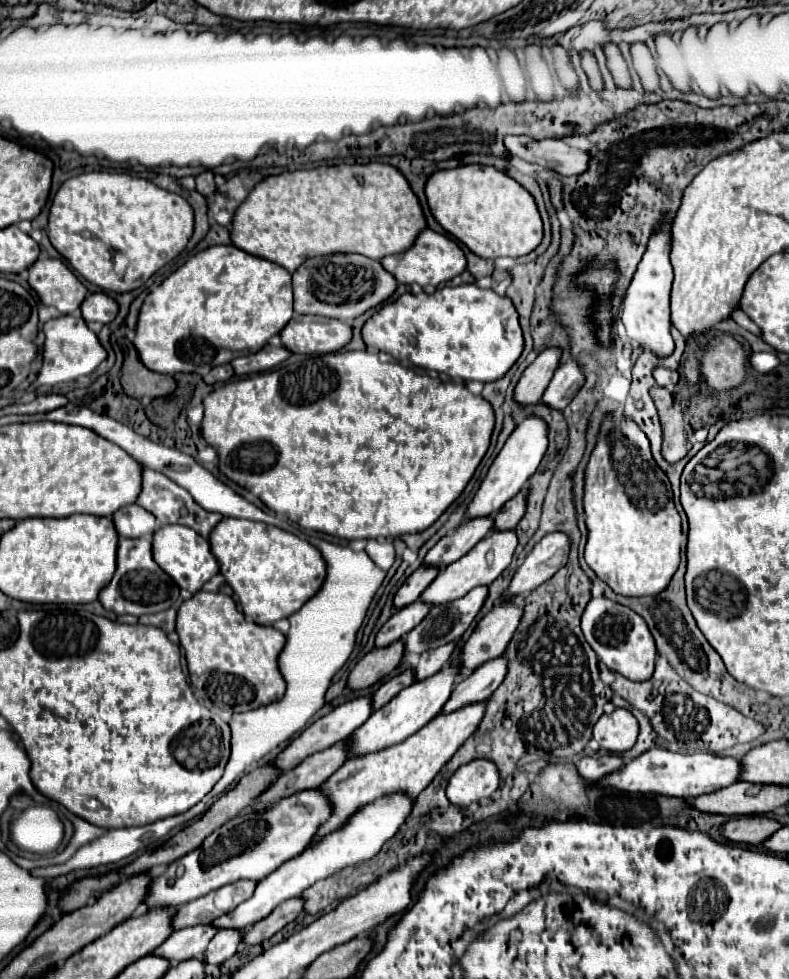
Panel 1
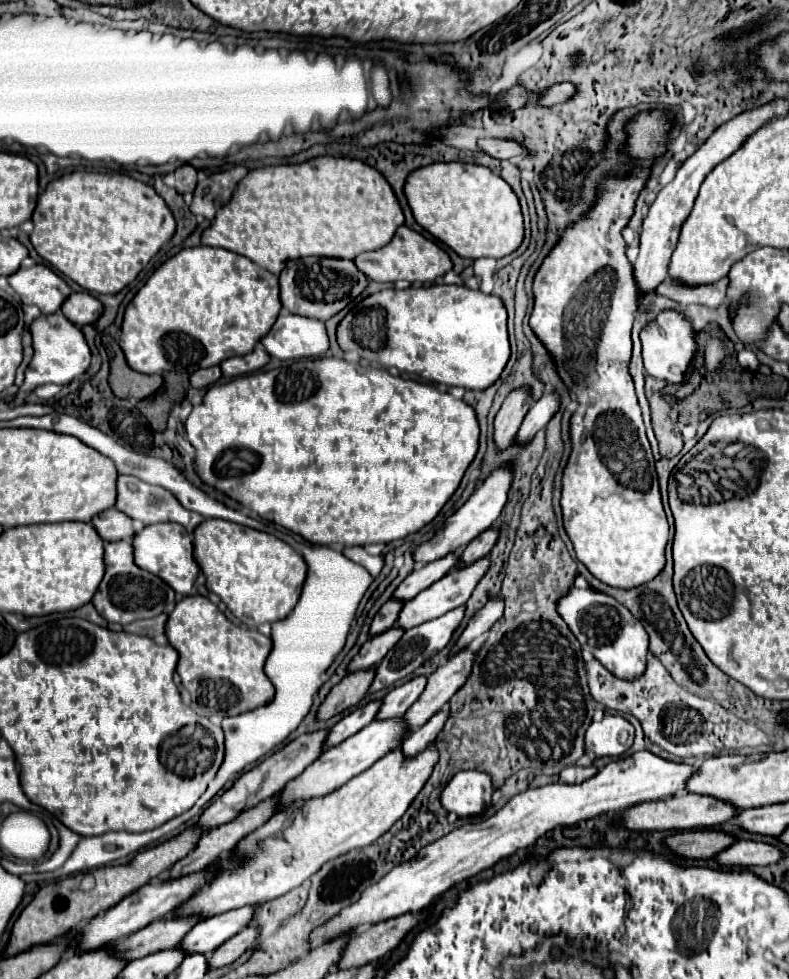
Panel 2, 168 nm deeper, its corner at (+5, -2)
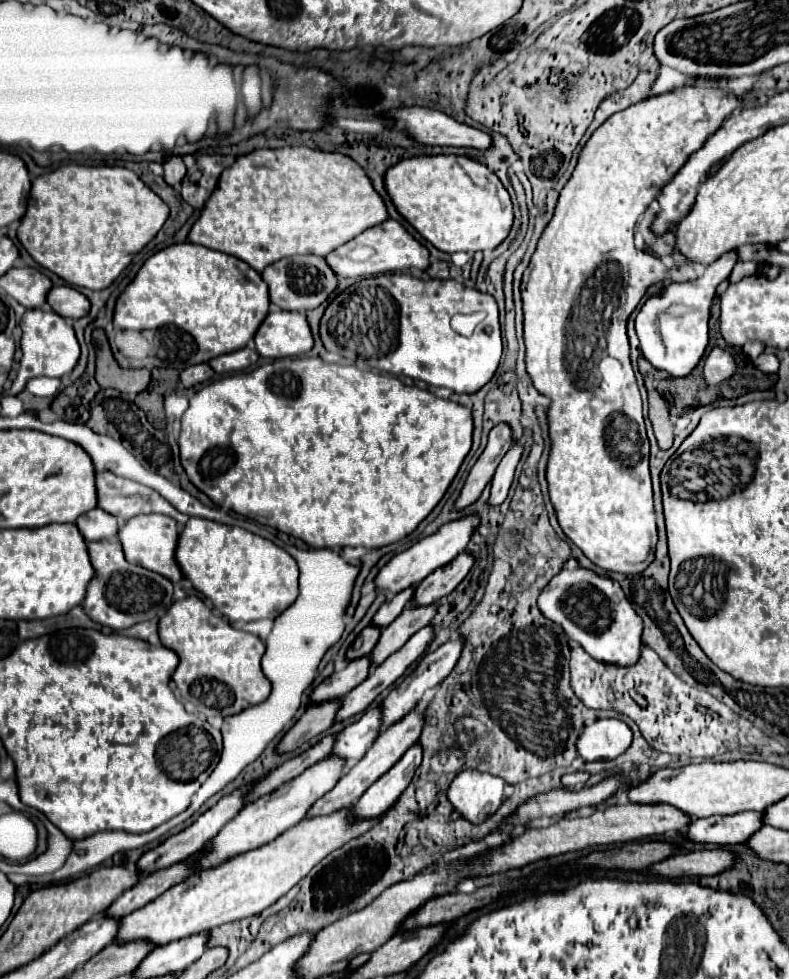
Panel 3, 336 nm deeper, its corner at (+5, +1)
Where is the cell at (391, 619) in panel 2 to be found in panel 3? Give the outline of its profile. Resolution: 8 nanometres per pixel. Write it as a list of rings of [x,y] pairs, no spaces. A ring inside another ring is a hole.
[[[371,625],[365,627],[365,629],[357,635],[357,639],[353,641],[353,645],[347,649],[345,659],[347,659],[347,661],[355,661],[355,659],[359,659],[359,657],[369,655],[369,653],[373,651],[379,635],[381,635],[381,631],[379,631],[377,627],[371,627]]]

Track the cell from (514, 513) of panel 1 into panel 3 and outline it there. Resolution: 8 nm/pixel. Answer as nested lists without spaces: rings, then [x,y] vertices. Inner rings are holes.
[[[469,553],[457,555],[449,565],[437,569],[429,577],[425,577],[425,581],[417,583],[417,587],[413,589],[413,605],[425,607],[425,605],[435,605],[435,601],[439,603],[465,579],[471,567],[473,567],[473,557],[469,557]]]

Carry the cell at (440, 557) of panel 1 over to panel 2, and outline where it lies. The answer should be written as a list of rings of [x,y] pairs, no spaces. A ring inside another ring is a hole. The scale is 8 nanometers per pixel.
[[[451,552],[439,560],[433,560],[433,562],[427,562],[423,564],[421,568],[413,570],[401,584],[399,588],[395,590],[395,598],[399,600],[411,600],[415,598],[421,590],[429,588],[433,582],[437,582],[439,578],[443,578],[453,566],[459,564],[459,552]]]

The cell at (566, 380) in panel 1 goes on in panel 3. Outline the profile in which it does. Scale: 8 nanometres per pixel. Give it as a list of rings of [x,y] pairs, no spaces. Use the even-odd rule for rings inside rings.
[[[513,445],[507,455],[503,457],[503,461],[499,463],[497,471],[495,471],[495,477],[491,481],[491,495],[489,495],[489,505],[495,507],[495,505],[501,505],[509,493],[509,487],[511,487],[511,481],[513,481],[513,473],[515,473],[515,467],[521,459],[521,453],[523,453],[523,445]]]

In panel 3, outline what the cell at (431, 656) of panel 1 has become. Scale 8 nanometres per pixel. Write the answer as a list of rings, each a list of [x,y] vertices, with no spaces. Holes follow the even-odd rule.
[[[379,707],[367,709],[365,715],[357,723],[353,723],[353,725],[345,727],[341,733],[337,733],[333,751],[329,753],[329,757],[339,757],[349,763],[357,763],[367,753],[371,743],[377,739],[379,731],[381,731],[379,719],[381,719]]]

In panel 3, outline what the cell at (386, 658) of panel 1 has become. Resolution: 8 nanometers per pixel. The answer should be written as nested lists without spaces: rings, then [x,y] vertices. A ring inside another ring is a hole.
[[[327,701],[319,707],[307,707],[301,719],[279,741],[277,753],[291,753],[299,749],[303,743],[307,743],[311,737],[327,731],[333,725],[337,709],[339,709],[337,701]]]

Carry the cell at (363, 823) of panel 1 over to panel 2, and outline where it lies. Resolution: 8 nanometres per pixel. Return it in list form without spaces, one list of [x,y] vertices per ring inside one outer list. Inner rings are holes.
[[[243,906],[243,908],[235,908],[231,912],[225,912],[225,914],[211,916],[207,920],[199,922],[183,938],[181,944],[185,944],[185,948],[189,948],[189,954],[193,954],[193,952],[211,954],[223,942],[227,942],[237,932],[241,932],[245,926],[249,926],[251,920],[255,918],[255,910],[257,910],[257,906]]]

